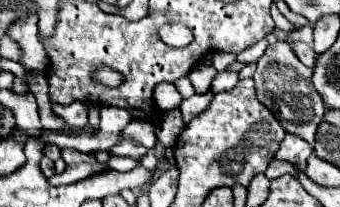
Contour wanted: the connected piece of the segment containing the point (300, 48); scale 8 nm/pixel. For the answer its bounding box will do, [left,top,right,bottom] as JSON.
[293,42,317,68]

